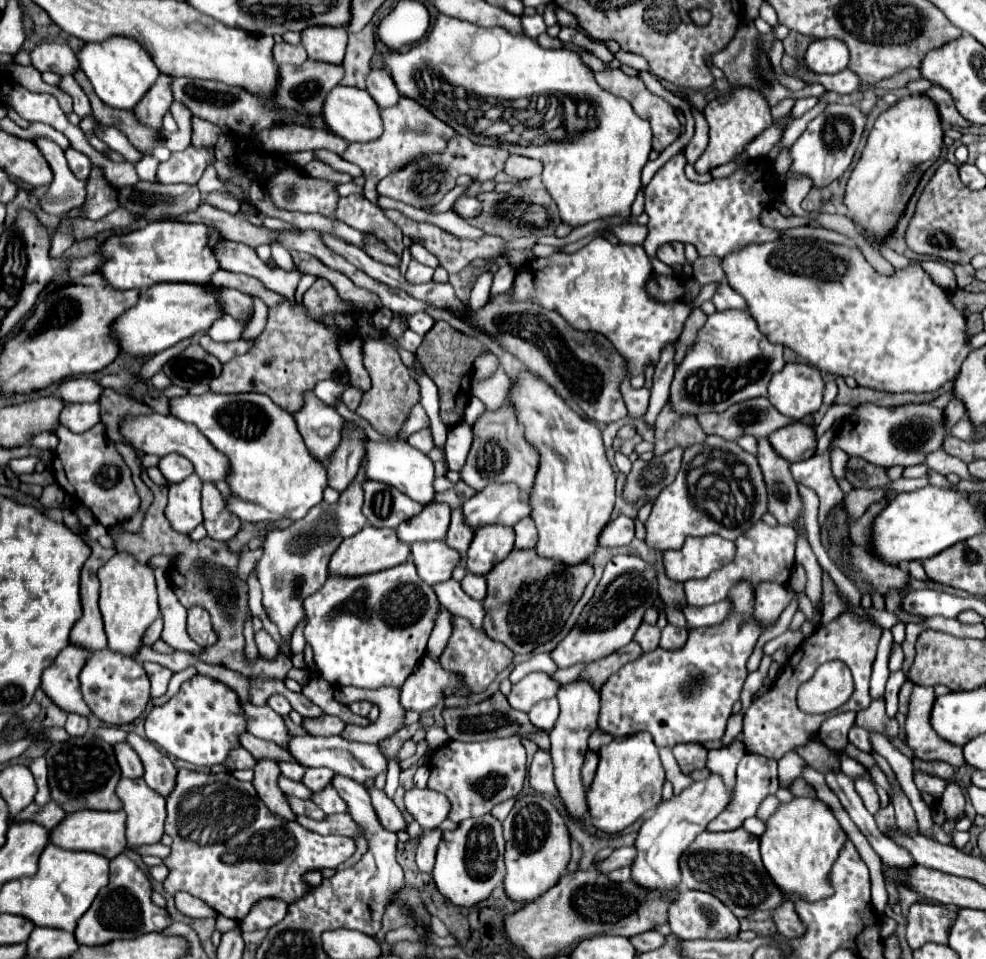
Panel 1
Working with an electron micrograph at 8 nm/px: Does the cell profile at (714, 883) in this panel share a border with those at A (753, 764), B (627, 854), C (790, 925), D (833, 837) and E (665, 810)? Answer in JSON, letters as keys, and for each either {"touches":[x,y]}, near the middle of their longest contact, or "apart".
{"A":{"touches":[723,831]},"B":"apart","C":{"touches":[779,905]},"D":{"touches":[768,872]},"E":{"touches":[682,854]}}

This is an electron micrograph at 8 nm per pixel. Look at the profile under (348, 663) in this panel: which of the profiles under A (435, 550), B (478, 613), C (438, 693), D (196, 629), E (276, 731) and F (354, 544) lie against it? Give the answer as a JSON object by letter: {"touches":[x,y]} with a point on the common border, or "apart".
{"A":{"touches":[418,574]},"B":{"touches":[436,595]},"C":{"touches":[412,670]},"D":"apart","E":"apart","F":{"touches":[369,573]}}

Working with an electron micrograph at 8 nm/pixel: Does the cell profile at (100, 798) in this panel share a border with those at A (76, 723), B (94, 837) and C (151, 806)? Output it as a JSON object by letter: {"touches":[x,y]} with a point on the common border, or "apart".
{"A":{"touches":[81,735]},"B":{"touches":[94,810]},"C":{"touches":[117,795]}}

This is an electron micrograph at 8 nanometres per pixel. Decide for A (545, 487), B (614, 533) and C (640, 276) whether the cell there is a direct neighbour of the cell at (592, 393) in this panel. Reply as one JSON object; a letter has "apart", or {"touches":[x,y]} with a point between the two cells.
{"A":{"touches":[548,385]},"B":"apart","C":{"touches":[575,327]}}

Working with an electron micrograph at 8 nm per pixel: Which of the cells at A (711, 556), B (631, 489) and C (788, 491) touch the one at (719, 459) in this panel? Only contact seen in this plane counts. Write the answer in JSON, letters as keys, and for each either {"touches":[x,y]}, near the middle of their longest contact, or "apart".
{"A":{"touches":[701,536]},"B":{"touches":[675,477]},"C":{"touches":[763,482]}}

